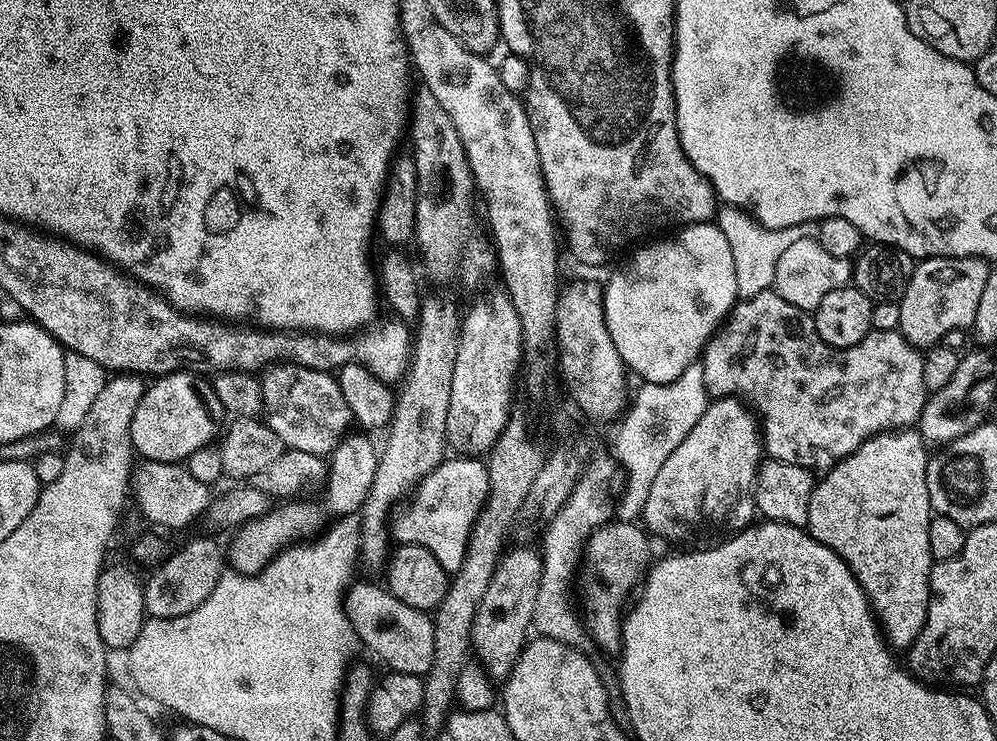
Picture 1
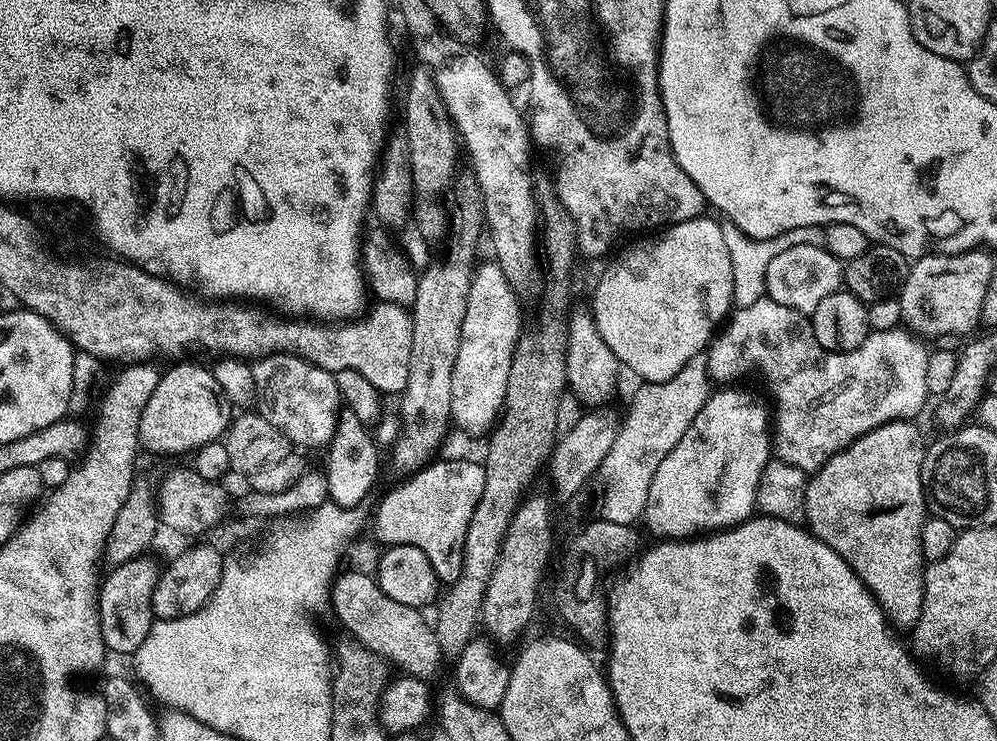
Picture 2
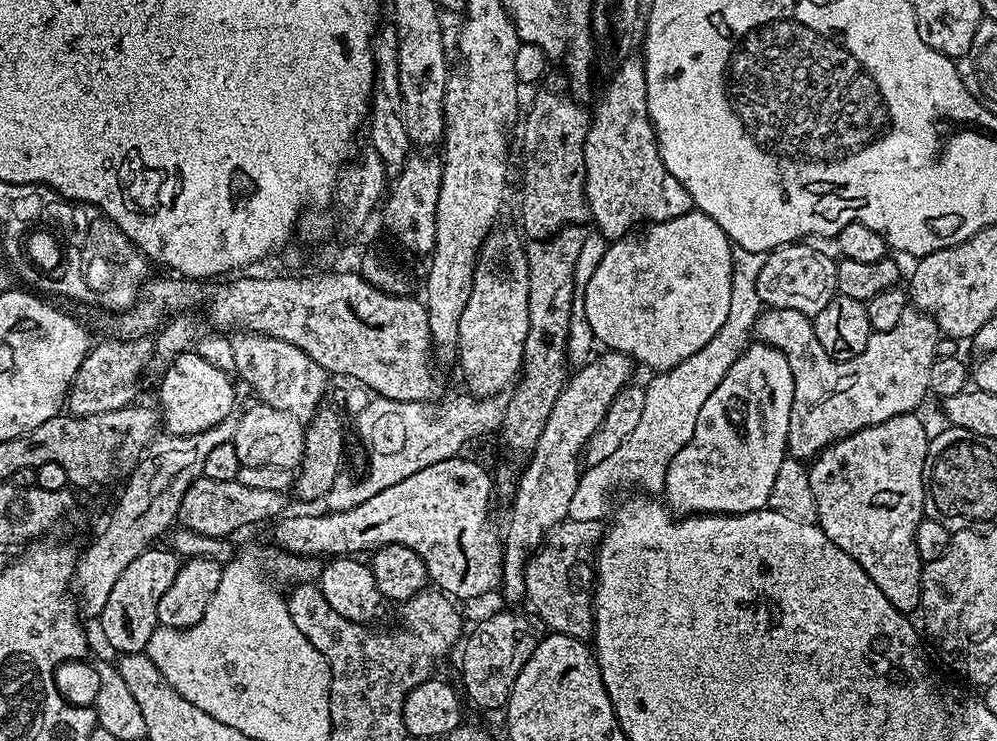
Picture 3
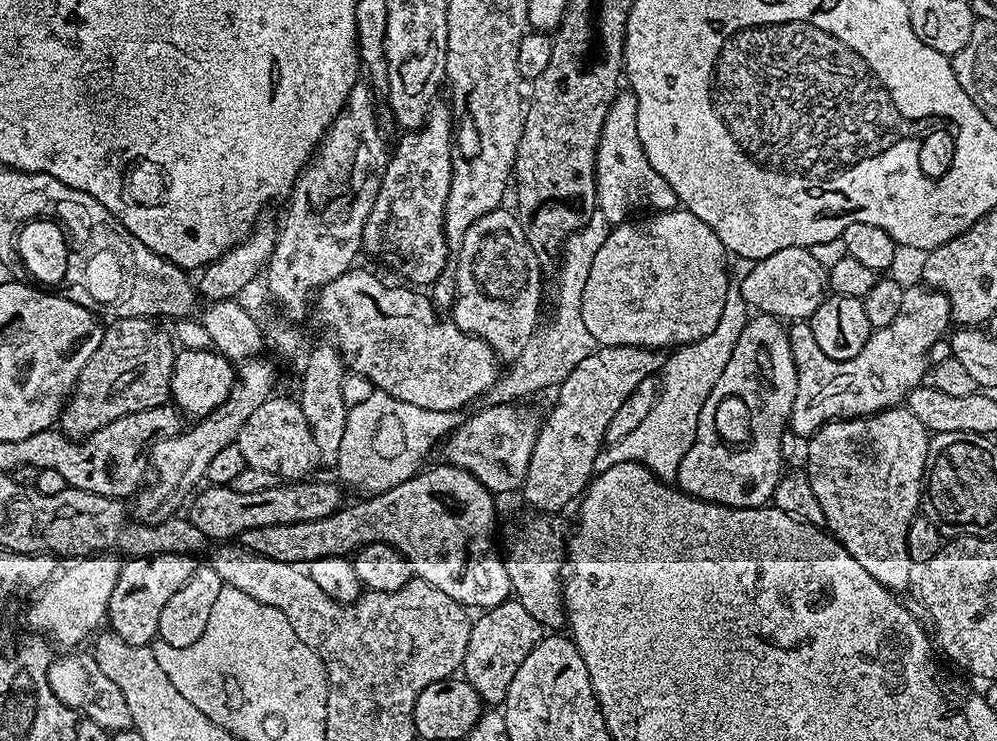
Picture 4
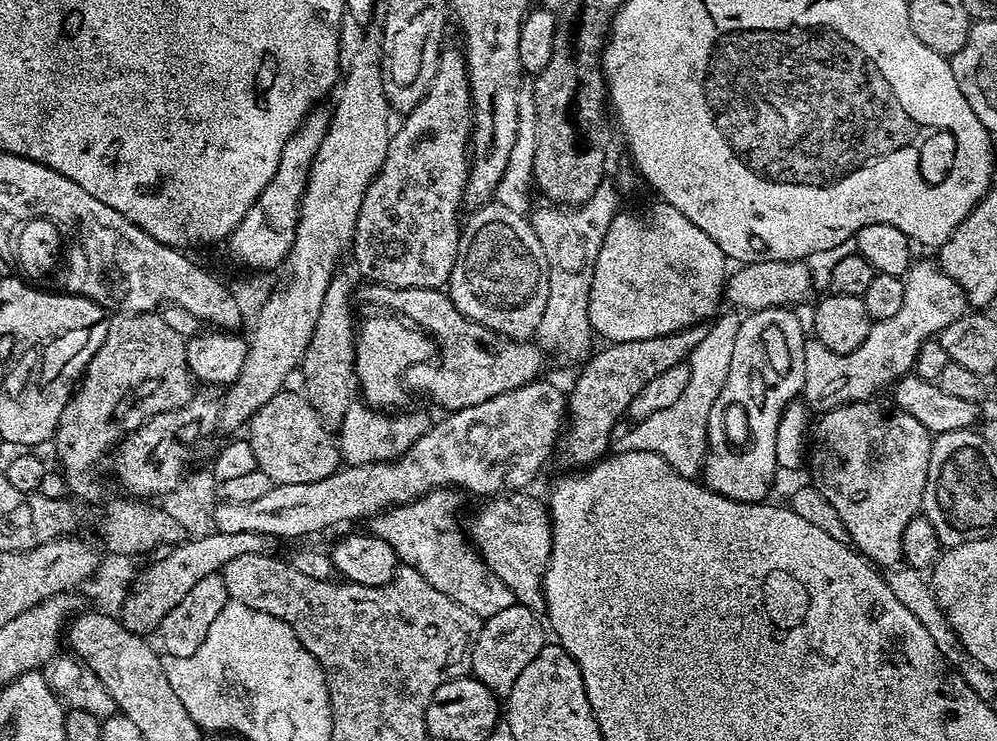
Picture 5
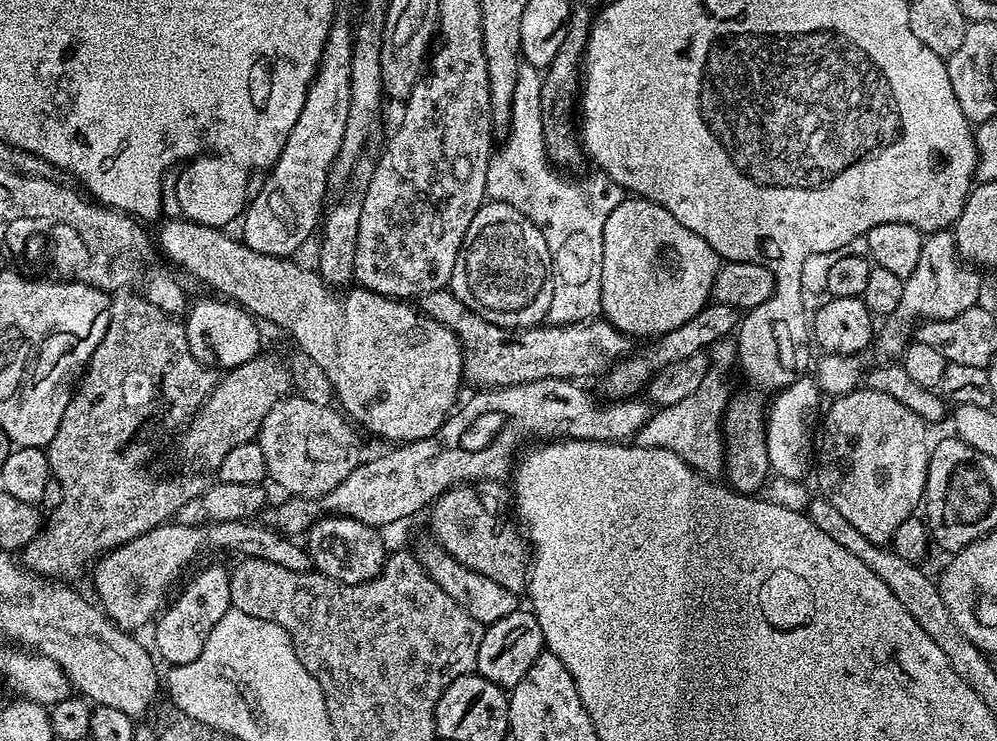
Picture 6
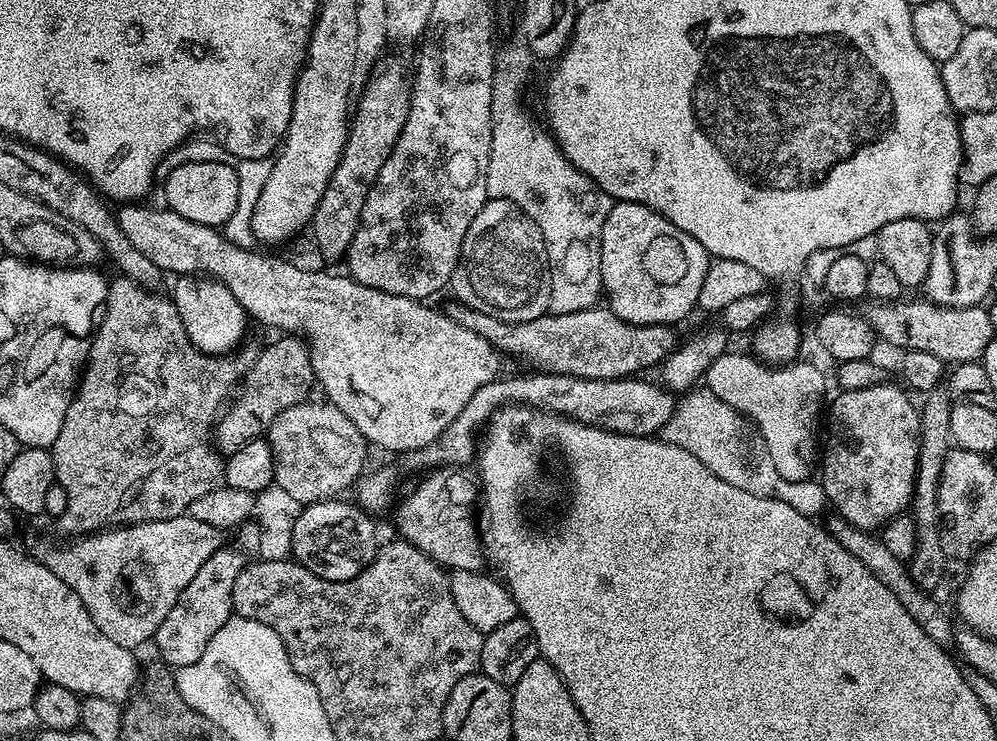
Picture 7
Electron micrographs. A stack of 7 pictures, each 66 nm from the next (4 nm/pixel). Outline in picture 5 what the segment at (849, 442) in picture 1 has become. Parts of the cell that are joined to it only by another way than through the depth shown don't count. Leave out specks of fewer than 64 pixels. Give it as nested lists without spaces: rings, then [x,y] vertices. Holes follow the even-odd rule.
[[[928,260],[913,263],[904,280],[906,294],[894,318],[875,321],[866,334],[866,342],[850,354],[826,350],[815,338],[805,339],[805,386],[802,400],[813,413],[823,414],[843,404],[879,397],[880,391],[892,385],[915,369],[918,350],[927,340],[939,337],[946,326],[965,315],[968,297],[949,276]]]

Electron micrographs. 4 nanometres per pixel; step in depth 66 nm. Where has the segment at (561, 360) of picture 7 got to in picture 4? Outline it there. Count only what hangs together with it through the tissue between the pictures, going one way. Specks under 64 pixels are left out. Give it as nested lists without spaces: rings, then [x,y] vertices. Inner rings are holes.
[[[353,266],[319,290],[314,300],[314,314],[316,310],[321,326],[332,335],[331,343],[340,353],[345,369],[365,376],[373,389],[410,402],[410,406],[422,406],[422,410],[464,410],[471,400],[479,396],[481,399],[496,385],[502,375],[501,361],[485,340],[462,331],[450,318],[443,320],[431,299],[420,293],[423,291],[396,284],[383,284],[374,273]]]

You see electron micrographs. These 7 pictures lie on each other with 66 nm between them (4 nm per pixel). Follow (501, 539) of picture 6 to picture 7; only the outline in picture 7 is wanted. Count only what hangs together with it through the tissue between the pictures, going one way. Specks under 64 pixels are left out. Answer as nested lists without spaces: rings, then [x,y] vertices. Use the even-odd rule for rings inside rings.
[[[441,466],[429,471],[428,476],[404,501],[396,512],[396,528],[401,537],[422,550],[441,568],[481,571],[486,564],[486,553],[480,542],[474,509],[482,496],[475,471],[464,466]]]

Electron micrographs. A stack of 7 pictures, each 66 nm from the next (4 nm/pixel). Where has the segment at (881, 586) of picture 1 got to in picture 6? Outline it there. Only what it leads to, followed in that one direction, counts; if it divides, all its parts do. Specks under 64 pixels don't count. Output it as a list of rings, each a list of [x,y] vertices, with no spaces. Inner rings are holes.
[[[863,386],[857,388],[855,392],[847,392],[844,396],[835,397],[829,404],[832,405],[829,408],[827,405],[822,416],[822,423],[818,428],[818,447],[814,453],[814,475],[816,474],[816,480],[820,483],[819,491],[830,502],[834,502],[834,507],[858,531],[866,534],[866,538],[870,538],[870,542],[887,545],[891,541],[894,530],[898,530],[898,526],[902,526],[902,522],[906,522],[906,518],[917,515],[924,499],[924,487],[928,477],[928,458],[930,455],[930,440],[928,444],[929,425],[925,424],[922,418],[918,418],[918,414],[914,414],[914,410],[906,410],[906,406],[902,406],[902,402],[890,398],[890,394],[882,394],[878,390],[870,390]]]

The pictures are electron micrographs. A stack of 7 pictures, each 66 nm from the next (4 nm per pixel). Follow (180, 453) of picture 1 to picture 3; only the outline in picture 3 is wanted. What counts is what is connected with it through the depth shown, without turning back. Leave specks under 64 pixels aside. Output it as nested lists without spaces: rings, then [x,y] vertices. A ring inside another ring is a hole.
[[[195,350],[184,351],[174,358],[173,364],[163,372],[160,380],[160,404],[158,411],[165,433],[173,436],[198,434],[210,430],[222,422],[222,418],[233,415],[236,404],[236,392],[232,389],[231,375],[222,369],[216,369],[200,357]]]

